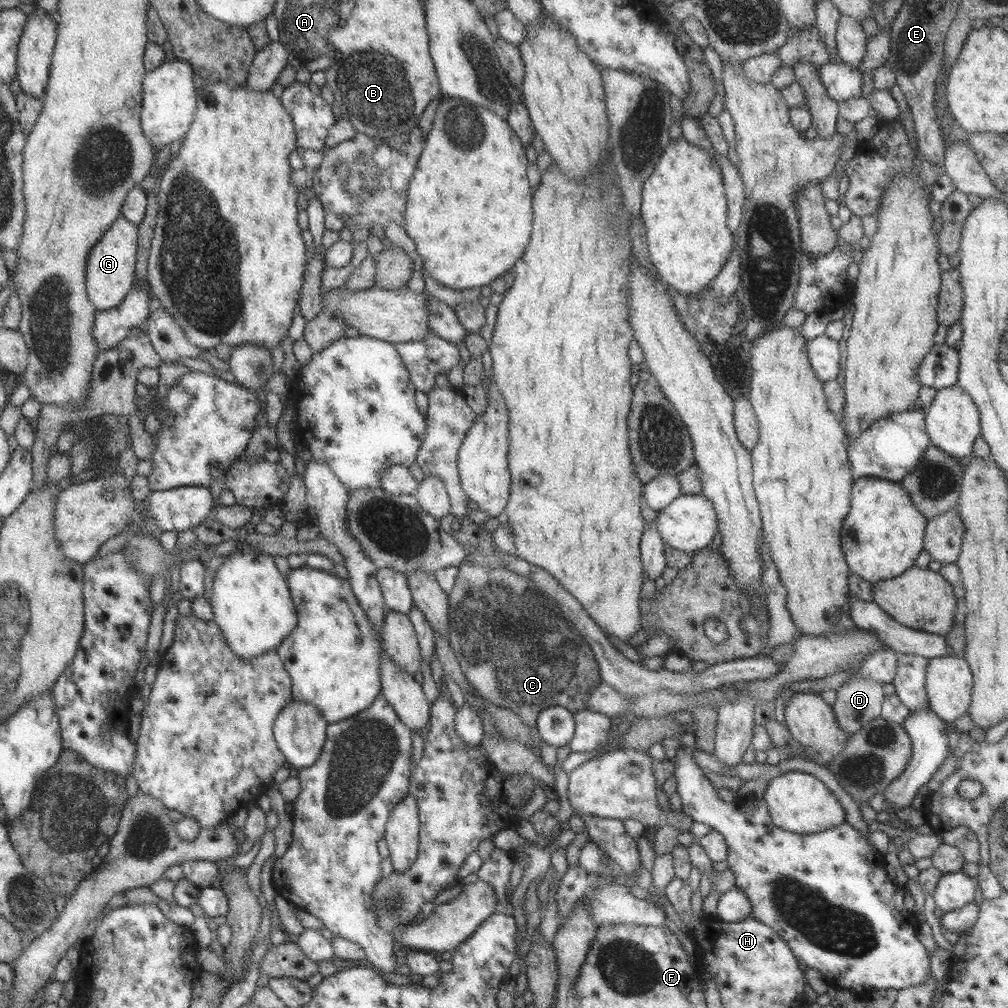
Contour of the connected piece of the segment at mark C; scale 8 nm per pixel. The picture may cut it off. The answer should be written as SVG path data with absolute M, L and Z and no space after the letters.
M450 512L438 522L439 530L452 536L468 552L457 566L457 577L448 593L447 639L470 686L490 703L514 712L529 728L534 726L536 716L545 707L562 706L572 713L585 709L591 691L602 682L588 643L577 634L573 624L563 618L553 600L544 600L543 594L539 594L537 586L533 586L529 578L505 570L502 560L496 555L497 547L491 541L492 531L485 529L484 524Z

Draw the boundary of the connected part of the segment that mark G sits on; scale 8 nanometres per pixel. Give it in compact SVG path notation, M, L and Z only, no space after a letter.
M119 215L112 225L101 235L101 238L91 247L87 255L85 269L85 291L87 299L93 305L96 312L103 312L117 307L125 295L129 293L129 289L134 286L135 275L134 266L136 263L136 252L138 247L138 228L132 222L127 222L125 217Z

